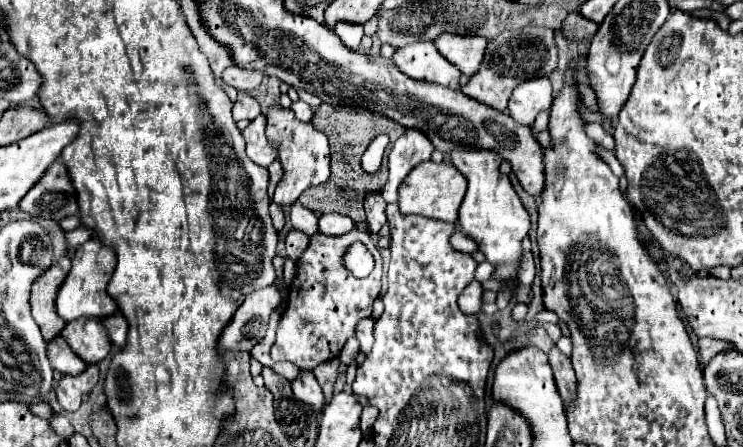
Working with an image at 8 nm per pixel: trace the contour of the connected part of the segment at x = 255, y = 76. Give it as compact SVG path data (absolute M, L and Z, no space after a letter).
M230 65L224 73L222 73L222 79L226 85L238 89L238 91L252 91L256 87L260 87L262 79L264 79L264 73L262 71L246 71L242 67L236 67L236 65Z

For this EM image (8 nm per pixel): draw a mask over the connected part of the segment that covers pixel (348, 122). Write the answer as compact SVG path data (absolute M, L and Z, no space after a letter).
M322 105L314 119L312 125L318 127L318 131L326 133L330 137L330 149L332 149L332 167L330 167L330 177L324 185L310 187L306 193L302 193L300 201L304 207L320 213L340 213L346 215L354 221L362 219L362 197L368 191L380 191L382 185L386 183L386 177L362 177L360 169L360 157L362 151L370 145L370 141L378 135L374 129L374 123L382 123L384 119L378 113L372 113L368 109L358 109L358 107L332 107L332 105Z

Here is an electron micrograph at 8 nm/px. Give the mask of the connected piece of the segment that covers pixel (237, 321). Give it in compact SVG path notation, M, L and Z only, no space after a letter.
M272 285L250 293L244 303L236 309L230 323L218 337L218 349L250 351L266 333L270 313L280 305L282 295Z

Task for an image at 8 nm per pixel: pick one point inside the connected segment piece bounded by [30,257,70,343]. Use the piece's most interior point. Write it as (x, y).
(43, 299)

